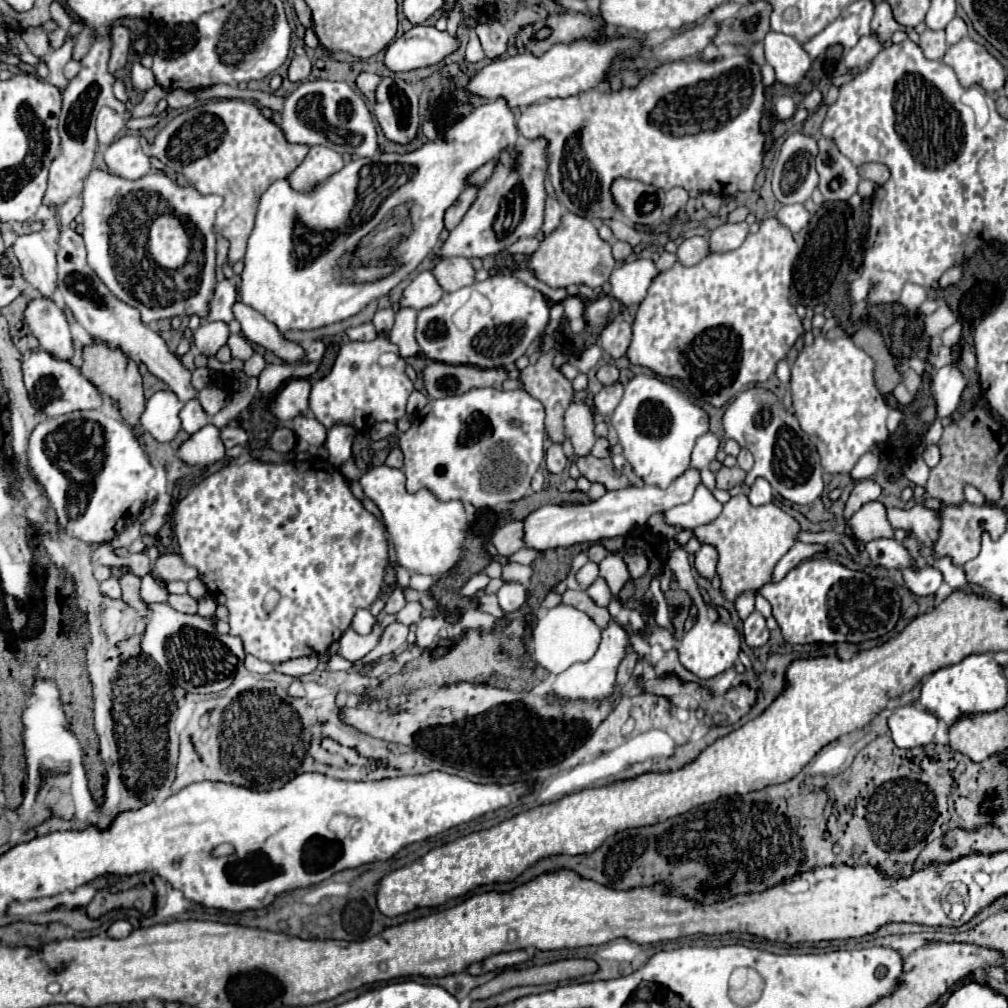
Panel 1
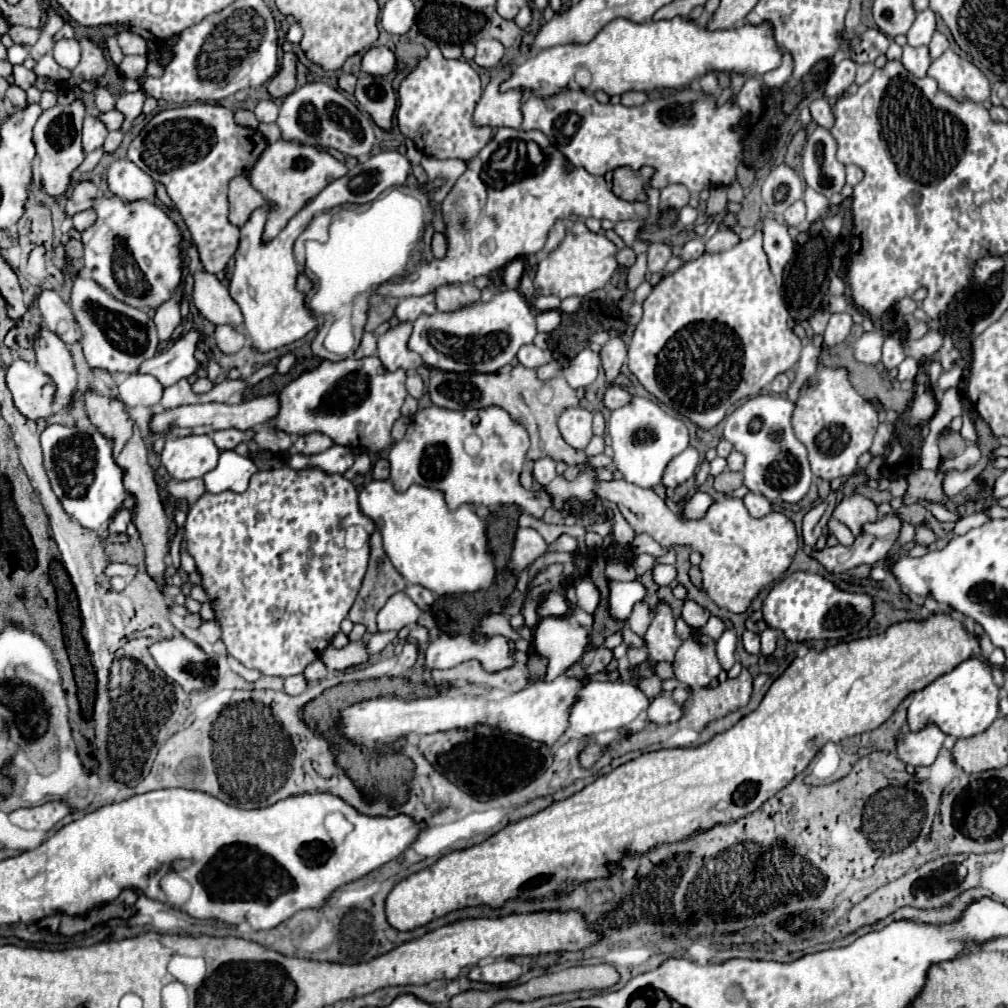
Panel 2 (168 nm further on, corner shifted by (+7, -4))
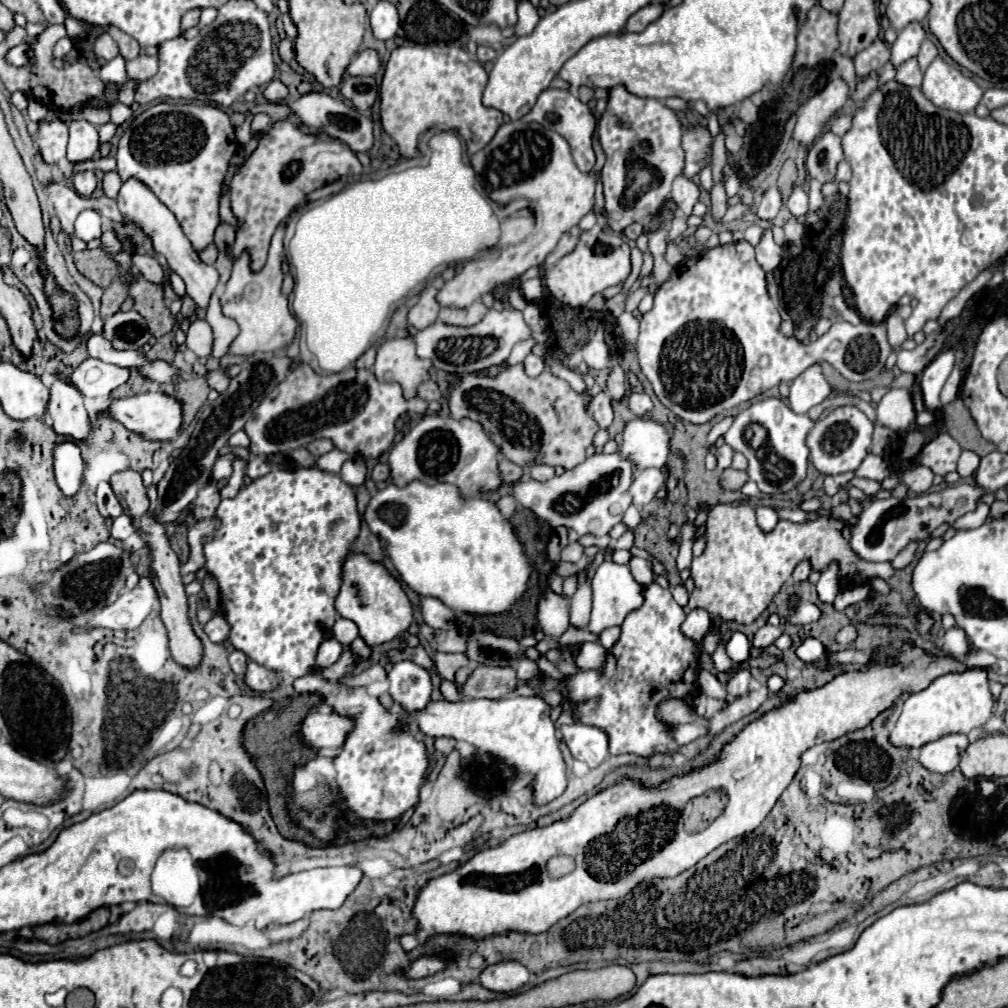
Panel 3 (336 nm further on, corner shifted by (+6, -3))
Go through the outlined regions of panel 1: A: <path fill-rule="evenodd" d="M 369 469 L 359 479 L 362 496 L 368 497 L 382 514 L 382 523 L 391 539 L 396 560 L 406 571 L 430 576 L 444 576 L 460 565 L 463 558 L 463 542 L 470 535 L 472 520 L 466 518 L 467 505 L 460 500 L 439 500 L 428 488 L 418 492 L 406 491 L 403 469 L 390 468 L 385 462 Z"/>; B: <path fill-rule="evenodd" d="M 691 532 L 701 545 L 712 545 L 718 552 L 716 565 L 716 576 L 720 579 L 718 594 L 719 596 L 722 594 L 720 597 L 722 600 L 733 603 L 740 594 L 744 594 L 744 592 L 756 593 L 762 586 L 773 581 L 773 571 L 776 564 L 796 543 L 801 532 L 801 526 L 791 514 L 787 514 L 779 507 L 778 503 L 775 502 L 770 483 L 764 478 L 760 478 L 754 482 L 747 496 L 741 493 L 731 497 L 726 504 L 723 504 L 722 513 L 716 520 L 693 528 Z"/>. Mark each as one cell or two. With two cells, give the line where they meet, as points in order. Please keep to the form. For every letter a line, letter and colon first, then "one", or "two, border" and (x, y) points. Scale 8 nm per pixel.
A: one
B: two, border (748, 495), (748, 501), (751, 505), (759, 506), (774, 502)

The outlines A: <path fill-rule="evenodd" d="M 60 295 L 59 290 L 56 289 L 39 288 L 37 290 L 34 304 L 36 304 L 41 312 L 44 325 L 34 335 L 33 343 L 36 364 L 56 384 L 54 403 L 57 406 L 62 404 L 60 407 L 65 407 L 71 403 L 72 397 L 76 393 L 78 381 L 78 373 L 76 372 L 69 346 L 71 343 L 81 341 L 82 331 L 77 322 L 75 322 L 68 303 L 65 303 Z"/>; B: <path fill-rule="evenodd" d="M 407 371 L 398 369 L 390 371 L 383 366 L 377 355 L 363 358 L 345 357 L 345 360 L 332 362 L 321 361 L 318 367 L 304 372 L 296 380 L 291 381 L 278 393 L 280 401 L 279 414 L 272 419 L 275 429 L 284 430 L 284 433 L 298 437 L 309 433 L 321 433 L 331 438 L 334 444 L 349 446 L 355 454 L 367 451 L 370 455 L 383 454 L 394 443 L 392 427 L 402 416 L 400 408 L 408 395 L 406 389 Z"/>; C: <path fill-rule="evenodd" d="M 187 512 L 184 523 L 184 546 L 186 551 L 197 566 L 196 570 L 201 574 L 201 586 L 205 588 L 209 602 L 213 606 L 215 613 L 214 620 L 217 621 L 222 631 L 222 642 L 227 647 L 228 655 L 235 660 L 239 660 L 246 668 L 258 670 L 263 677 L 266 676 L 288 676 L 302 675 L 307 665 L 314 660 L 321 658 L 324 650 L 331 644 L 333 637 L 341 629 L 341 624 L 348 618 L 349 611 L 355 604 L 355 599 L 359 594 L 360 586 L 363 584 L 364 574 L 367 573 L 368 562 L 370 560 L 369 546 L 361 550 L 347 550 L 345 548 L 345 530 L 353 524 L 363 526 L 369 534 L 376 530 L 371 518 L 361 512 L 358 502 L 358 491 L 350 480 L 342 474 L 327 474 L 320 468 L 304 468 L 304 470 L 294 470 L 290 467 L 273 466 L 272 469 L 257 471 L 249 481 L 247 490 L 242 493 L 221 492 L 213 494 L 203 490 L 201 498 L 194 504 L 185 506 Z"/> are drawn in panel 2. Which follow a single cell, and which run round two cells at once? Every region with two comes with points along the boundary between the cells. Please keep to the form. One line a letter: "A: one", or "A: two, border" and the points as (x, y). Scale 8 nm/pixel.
A: two, border (44, 325), (54, 331), (68, 346)
B: one
C: one

